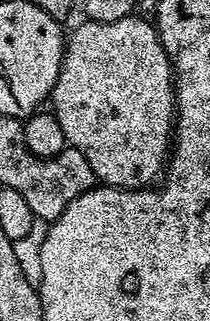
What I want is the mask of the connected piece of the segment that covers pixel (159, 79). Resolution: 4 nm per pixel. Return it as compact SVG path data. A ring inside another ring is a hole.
M125 16L120 18L120 22L86 20L71 36L69 33L62 53L60 74L49 98L56 122L60 122L64 129L67 145L80 150L80 154L88 158L95 181L127 190L153 185L163 175L176 123L174 70L158 37L157 27L151 21L149 24L141 20L140 16Z

